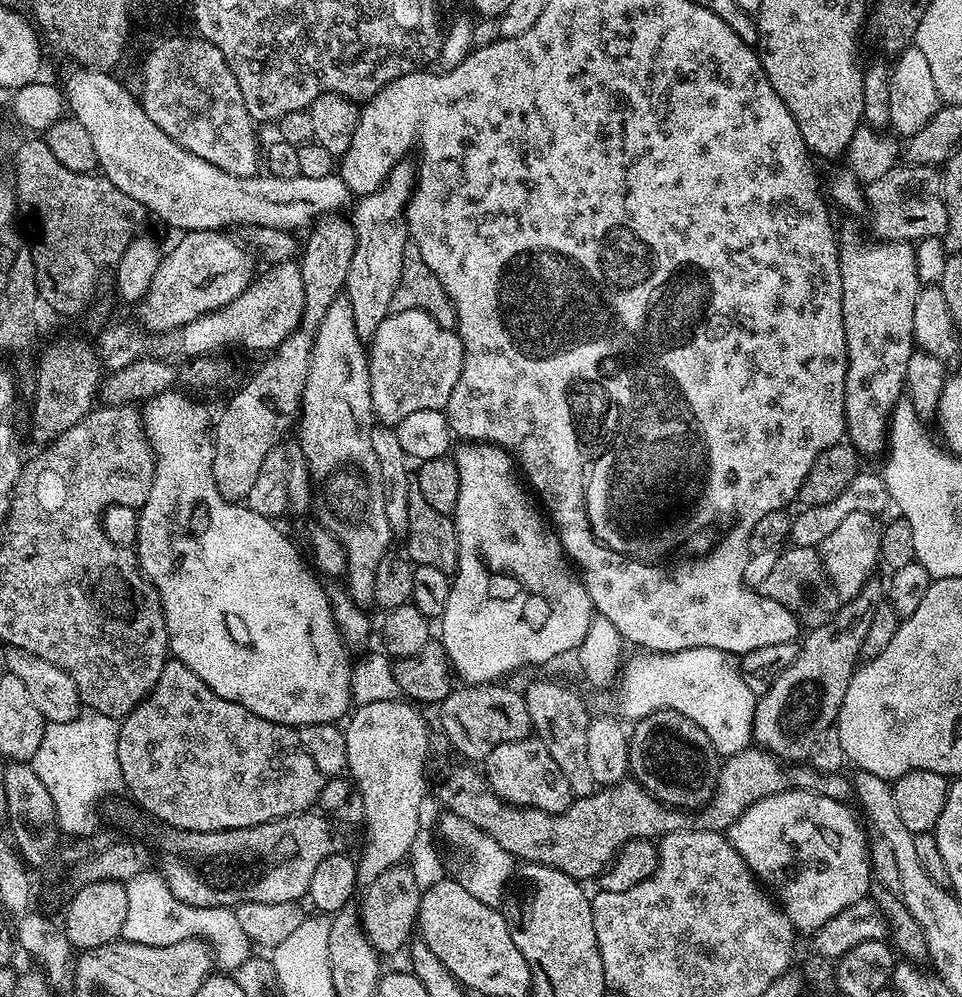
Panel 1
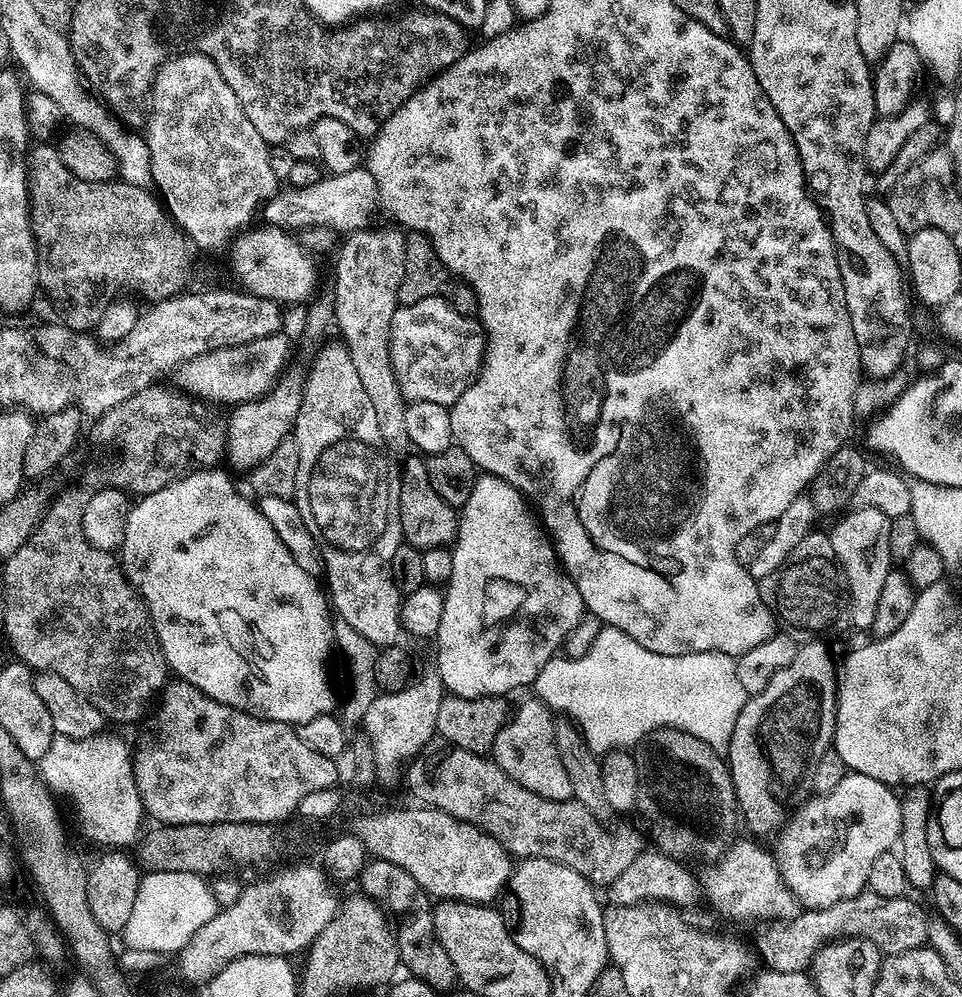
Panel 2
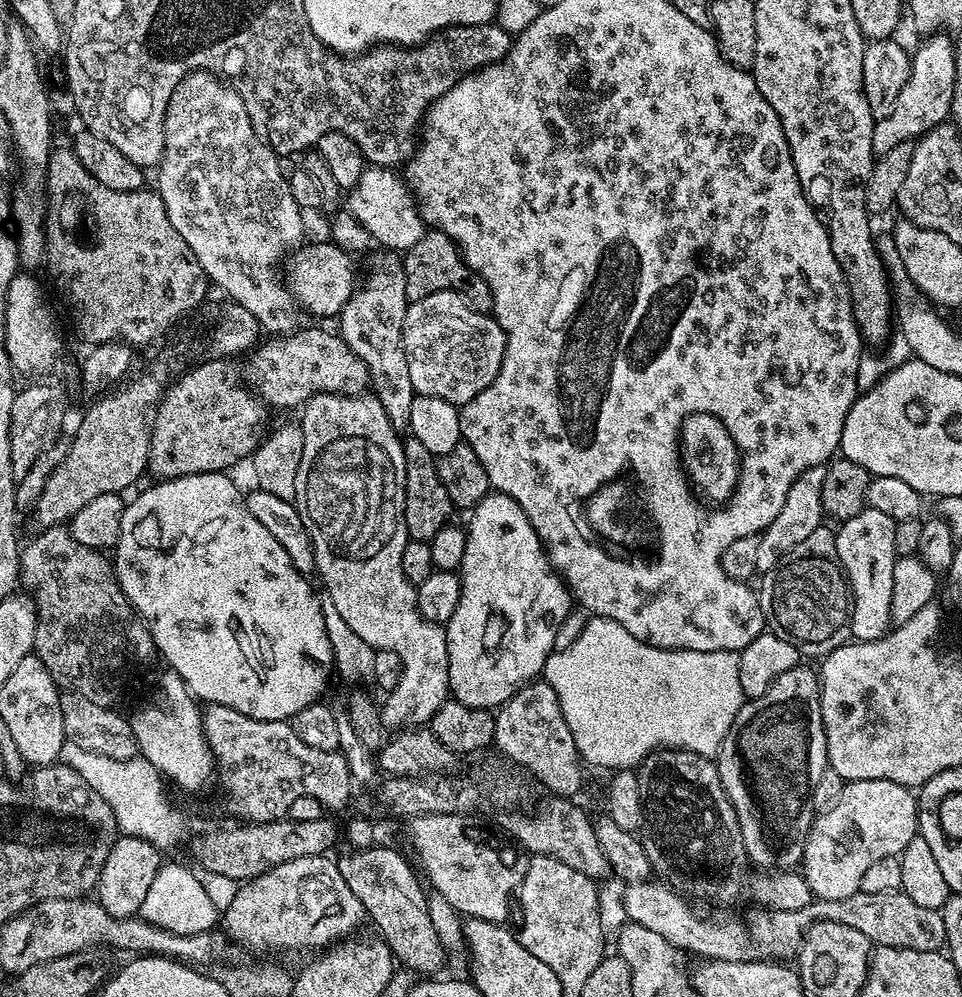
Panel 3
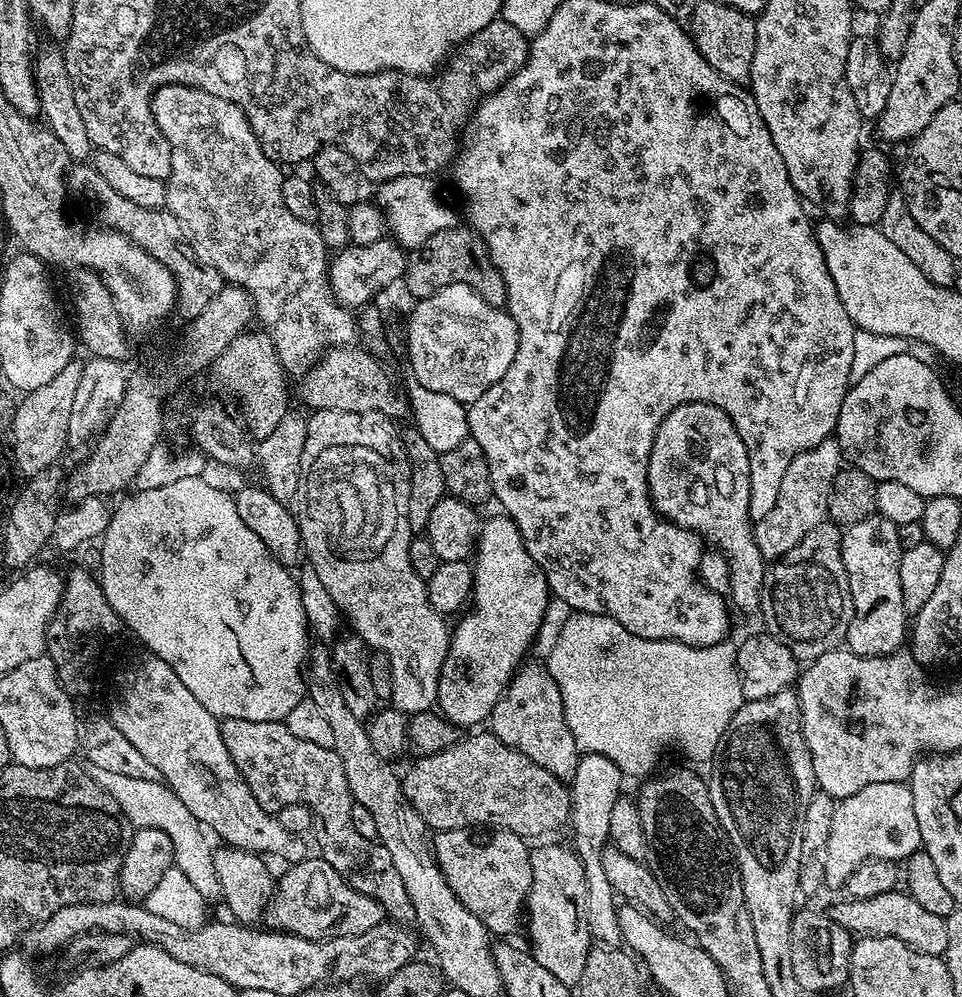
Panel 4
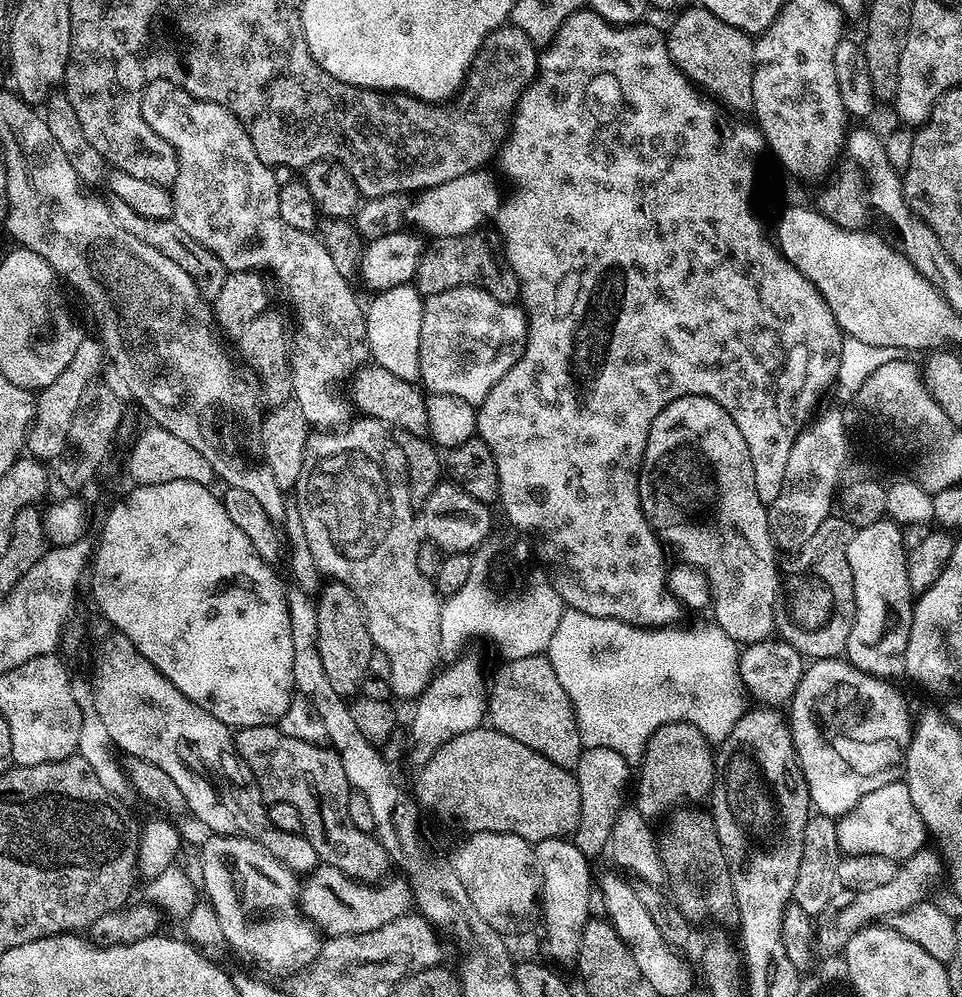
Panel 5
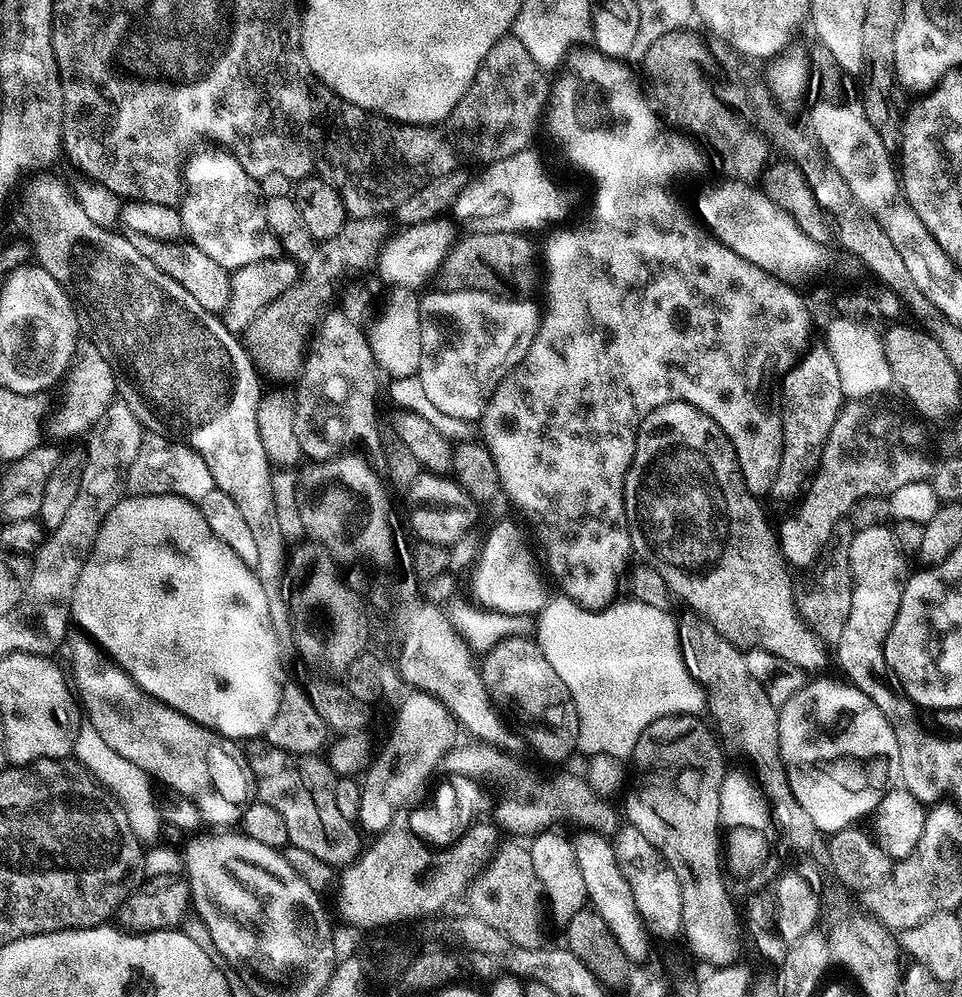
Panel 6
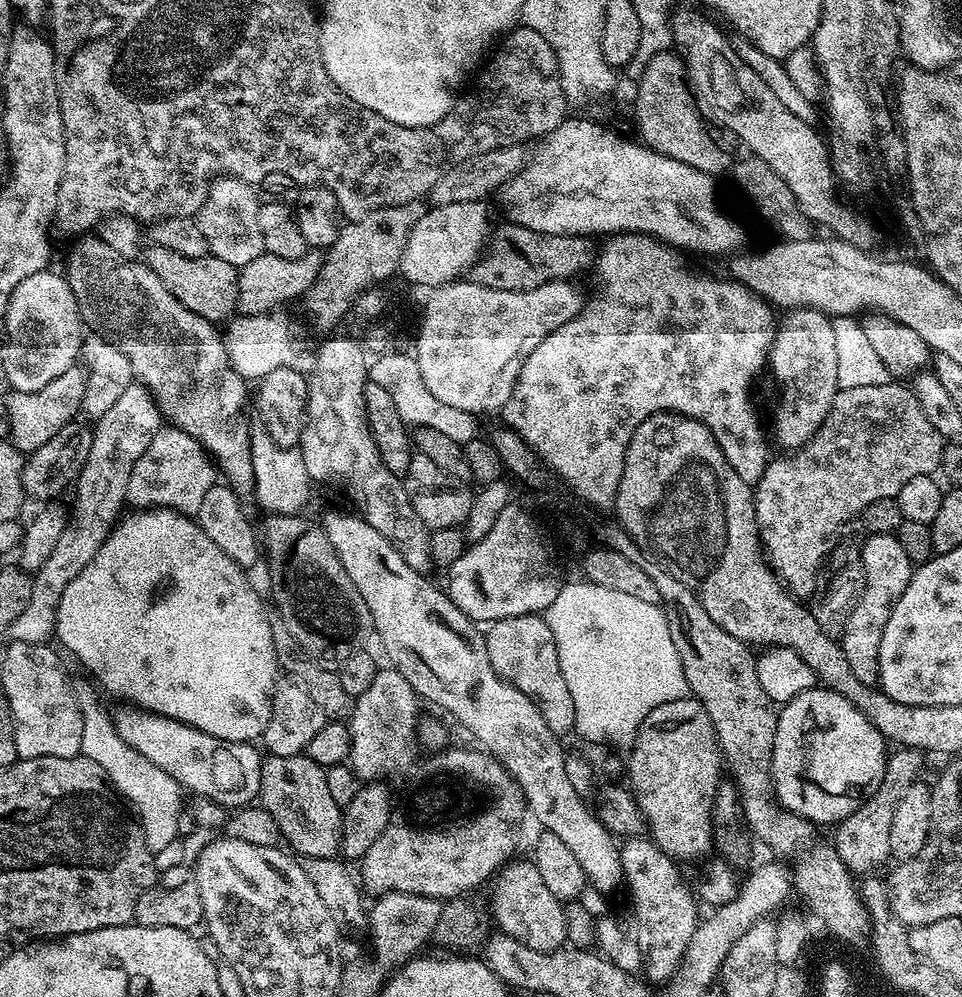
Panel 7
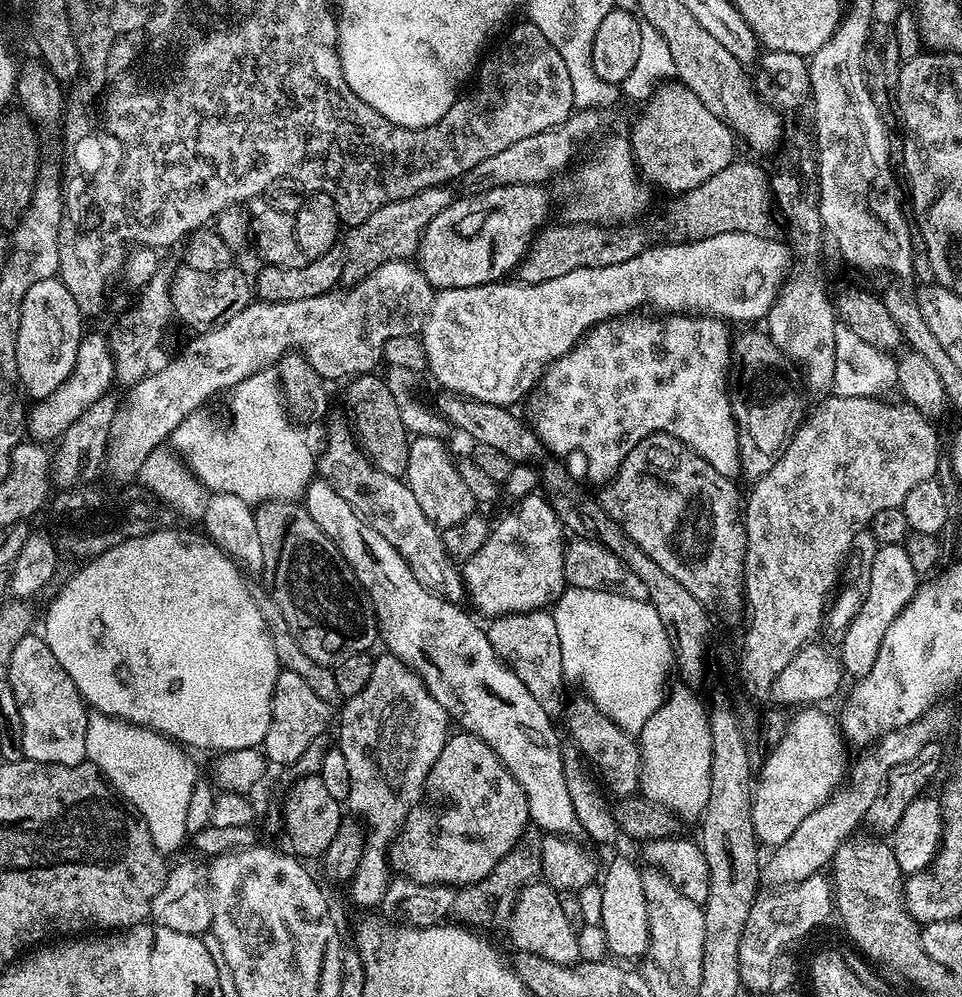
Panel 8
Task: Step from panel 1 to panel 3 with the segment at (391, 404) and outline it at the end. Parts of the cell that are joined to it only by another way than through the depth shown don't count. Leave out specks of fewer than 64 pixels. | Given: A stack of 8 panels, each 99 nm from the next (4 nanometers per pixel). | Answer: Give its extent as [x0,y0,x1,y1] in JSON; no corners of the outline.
[402,292,505,406]

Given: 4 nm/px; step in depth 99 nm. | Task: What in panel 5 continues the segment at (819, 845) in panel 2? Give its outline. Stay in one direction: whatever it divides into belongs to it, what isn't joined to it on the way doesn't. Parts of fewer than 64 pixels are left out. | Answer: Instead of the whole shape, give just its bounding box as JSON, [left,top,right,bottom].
[835,782,926,862]

